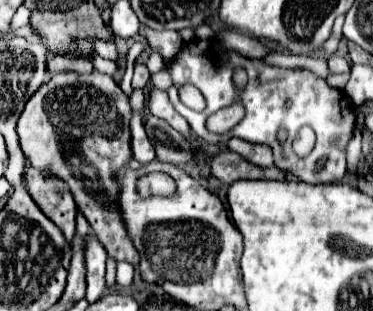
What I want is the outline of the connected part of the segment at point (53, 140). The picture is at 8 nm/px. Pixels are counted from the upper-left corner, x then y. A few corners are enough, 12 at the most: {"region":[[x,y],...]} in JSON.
{"region":[[62,71],[26,103],[20,147],[68,183],[108,257],[138,265],[112,179],[128,95]]}

